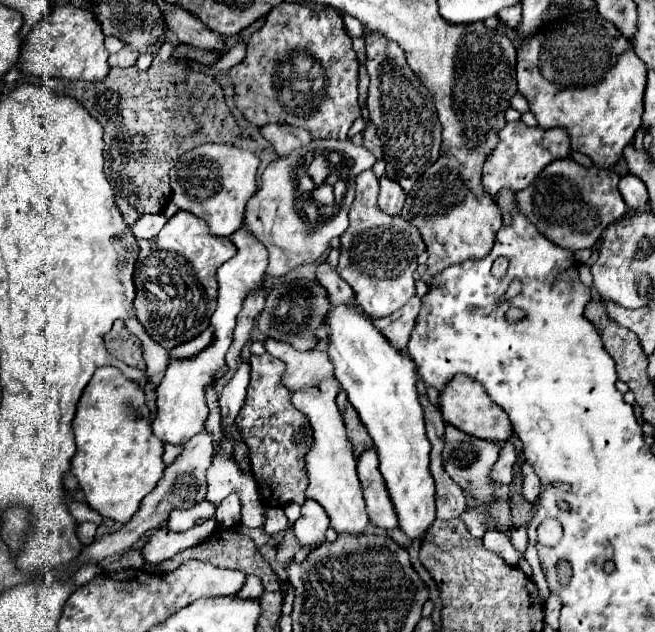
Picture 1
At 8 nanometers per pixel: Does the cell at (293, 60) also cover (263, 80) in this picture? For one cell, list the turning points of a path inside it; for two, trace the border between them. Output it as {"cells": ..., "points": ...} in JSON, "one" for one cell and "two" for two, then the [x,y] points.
{"cells":"one","points":[[276,68]]}

